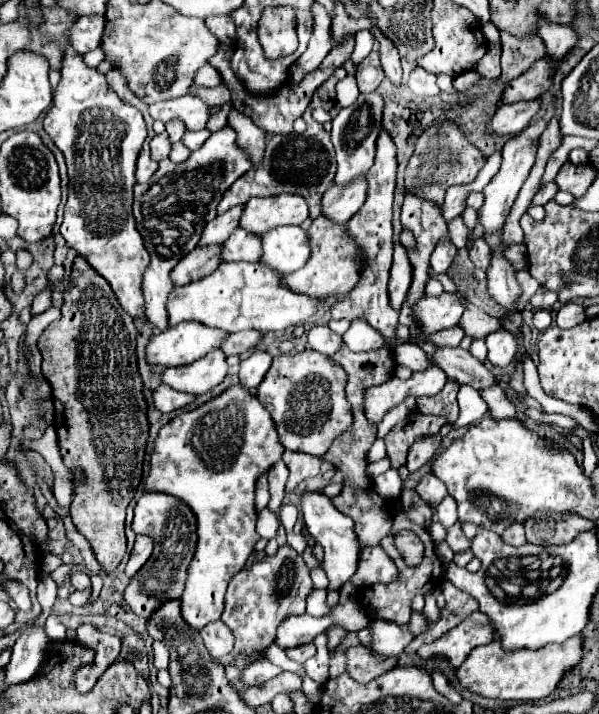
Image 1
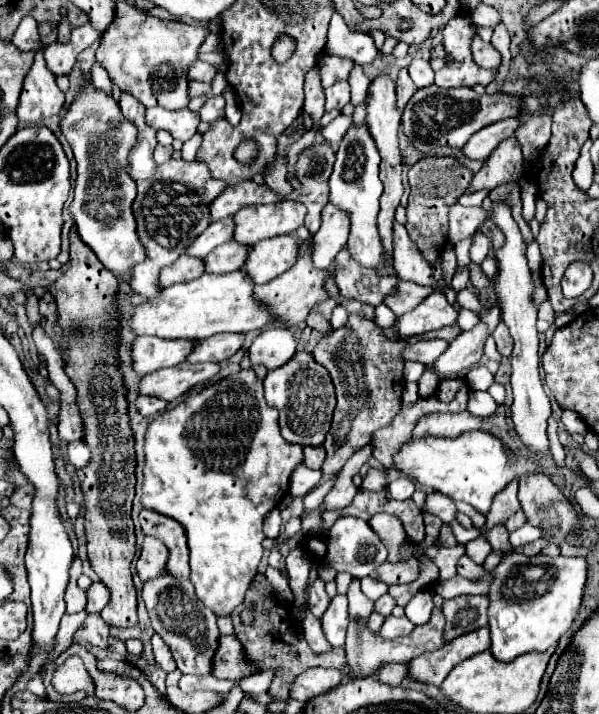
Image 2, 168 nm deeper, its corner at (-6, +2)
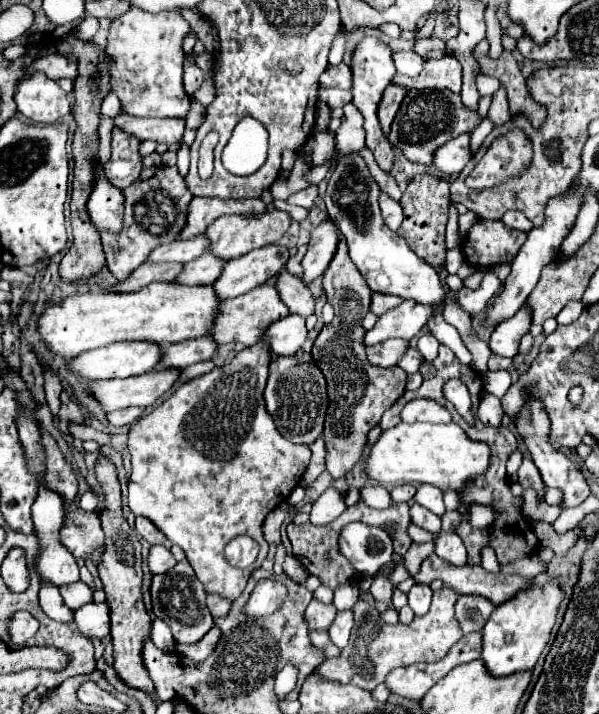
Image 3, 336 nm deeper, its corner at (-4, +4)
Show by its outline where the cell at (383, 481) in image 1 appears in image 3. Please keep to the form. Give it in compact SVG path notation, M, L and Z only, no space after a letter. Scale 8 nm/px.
M400 484L390 492L394 502L412 502L414 494L416 494L416 488L412 484Z

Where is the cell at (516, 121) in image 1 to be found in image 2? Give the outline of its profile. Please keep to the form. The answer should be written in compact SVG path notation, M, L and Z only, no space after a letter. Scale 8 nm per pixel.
M508 118L508 120L500 120L496 124L490 124L486 128L482 128L480 132L476 132L464 146L462 146L462 154L470 160L486 160L492 150L508 136L514 134L518 126L516 118Z

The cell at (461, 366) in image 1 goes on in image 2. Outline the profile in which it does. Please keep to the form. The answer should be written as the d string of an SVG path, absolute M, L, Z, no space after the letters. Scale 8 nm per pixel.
M418 340L416 344L406 344L402 350L402 360L416 360L424 366L432 366L446 348L448 342L444 340Z

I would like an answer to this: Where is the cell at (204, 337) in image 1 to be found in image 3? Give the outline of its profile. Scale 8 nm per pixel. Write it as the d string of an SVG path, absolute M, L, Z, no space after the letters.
M116 342L72 358L70 368L82 378L106 380L150 372L160 360L162 352L154 342Z

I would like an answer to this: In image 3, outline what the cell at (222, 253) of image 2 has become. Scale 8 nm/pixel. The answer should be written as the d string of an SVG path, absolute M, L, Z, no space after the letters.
M206 250L200 258L184 264L184 270L176 278L176 282L182 282L182 284L214 284L218 274L222 274L224 264L226 262L222 262L222 258L214 258L214 254L210 254Z

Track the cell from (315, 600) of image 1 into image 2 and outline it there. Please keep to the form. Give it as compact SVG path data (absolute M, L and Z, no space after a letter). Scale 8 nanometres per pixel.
M334 596L326 614L322 616L322 628L328 642L334 648L344 646L346 628L348 628L348 600L346 596Z

